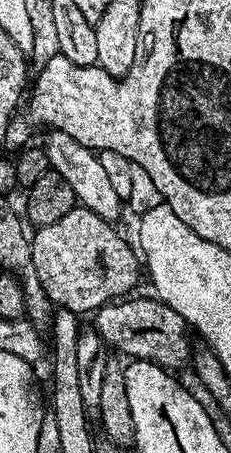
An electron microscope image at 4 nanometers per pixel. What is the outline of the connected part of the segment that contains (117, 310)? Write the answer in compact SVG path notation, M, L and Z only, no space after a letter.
M137 296L134 300L121 298L106 304L104 308L98 308L95 313L95 331L114 353L122 352L125 358L149 360L166 370L177 370L173 368L181 368L185 363L186 367L191 360L190 325L180 312L174 310L172 303L149 296Z

